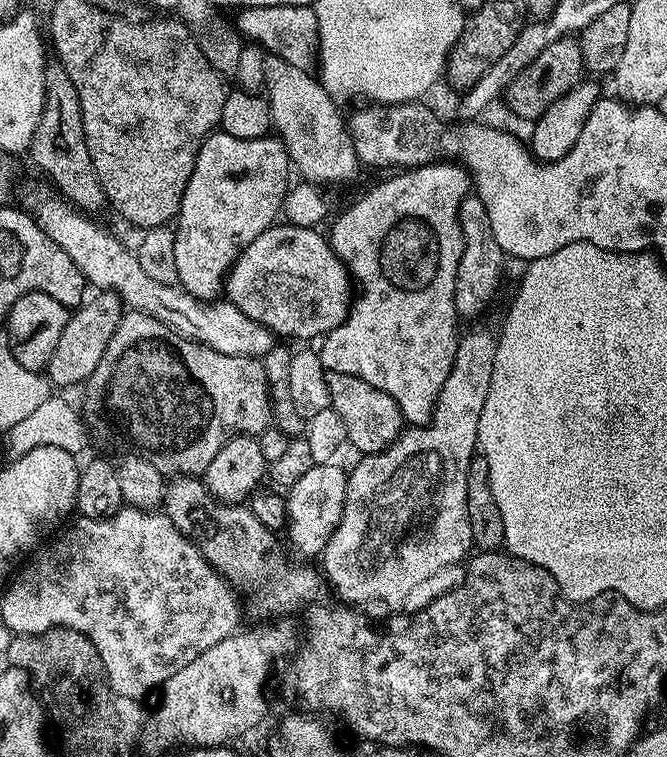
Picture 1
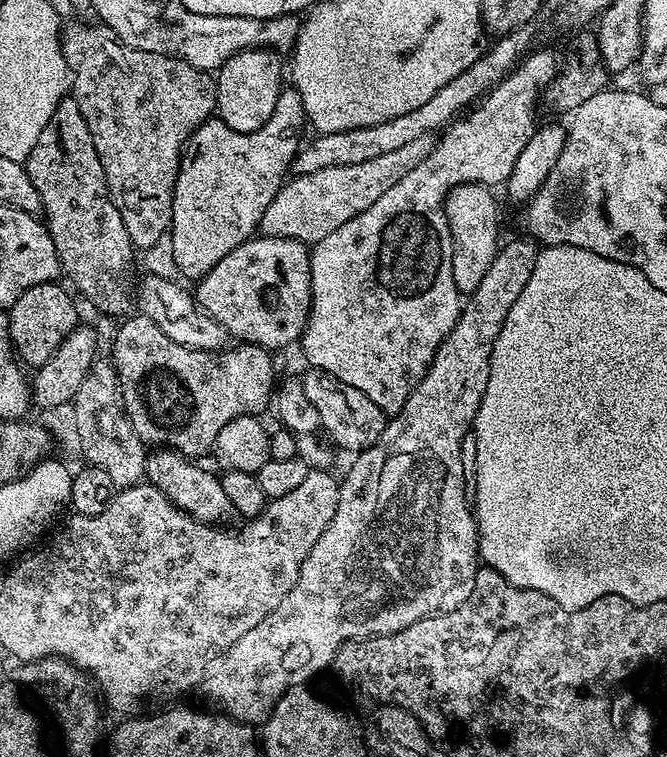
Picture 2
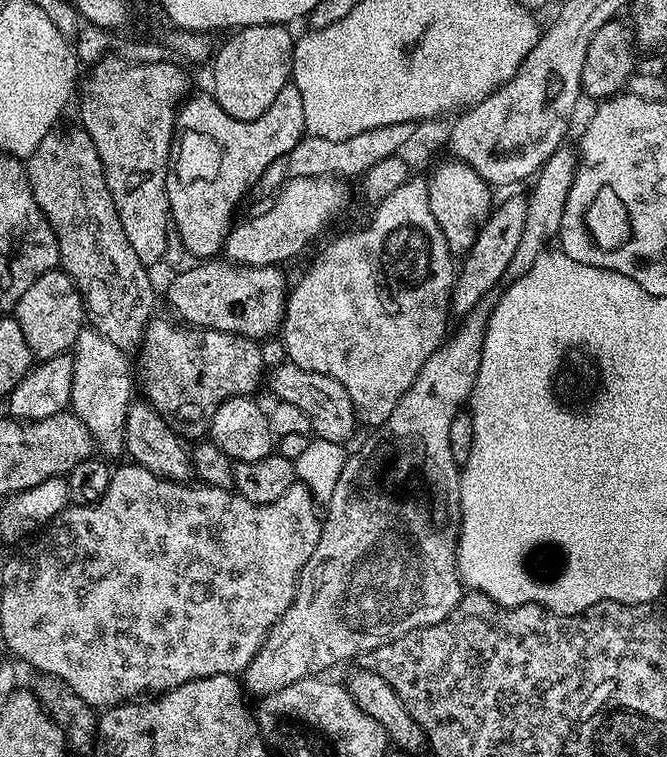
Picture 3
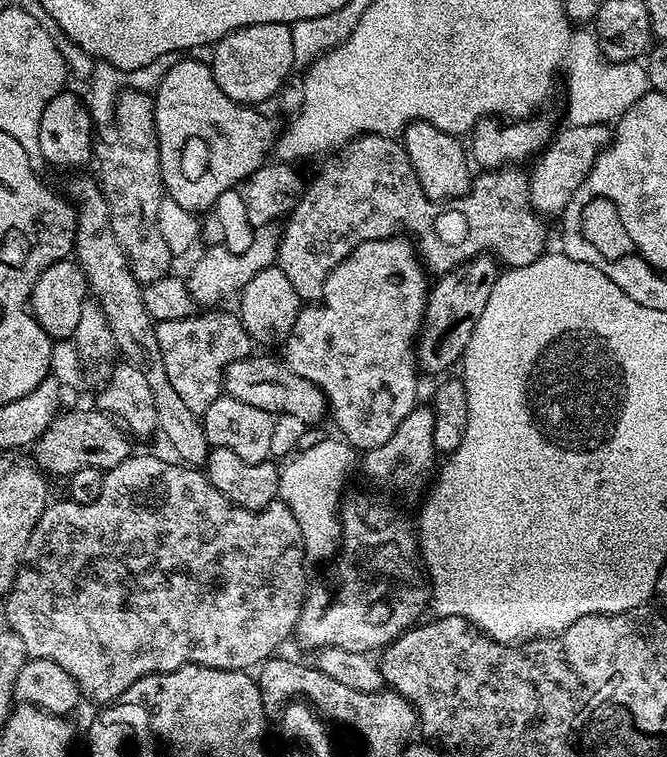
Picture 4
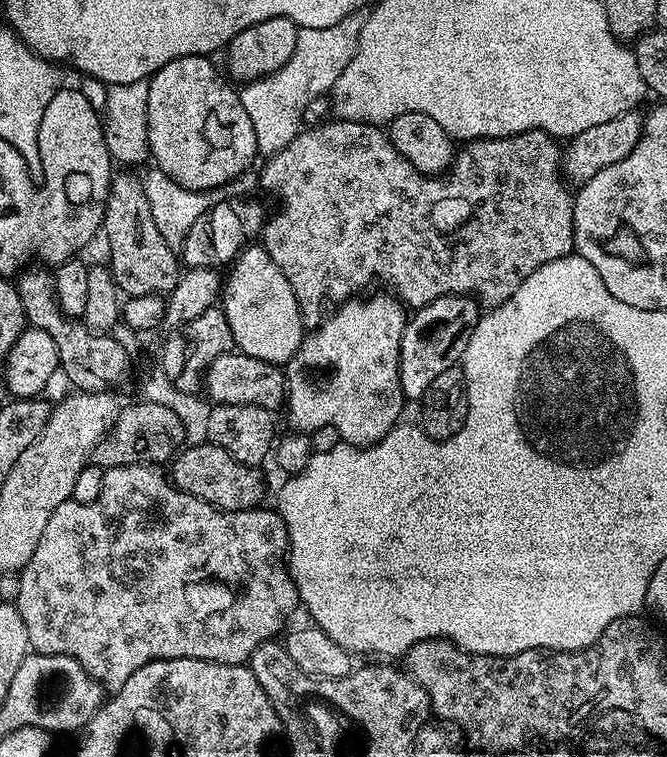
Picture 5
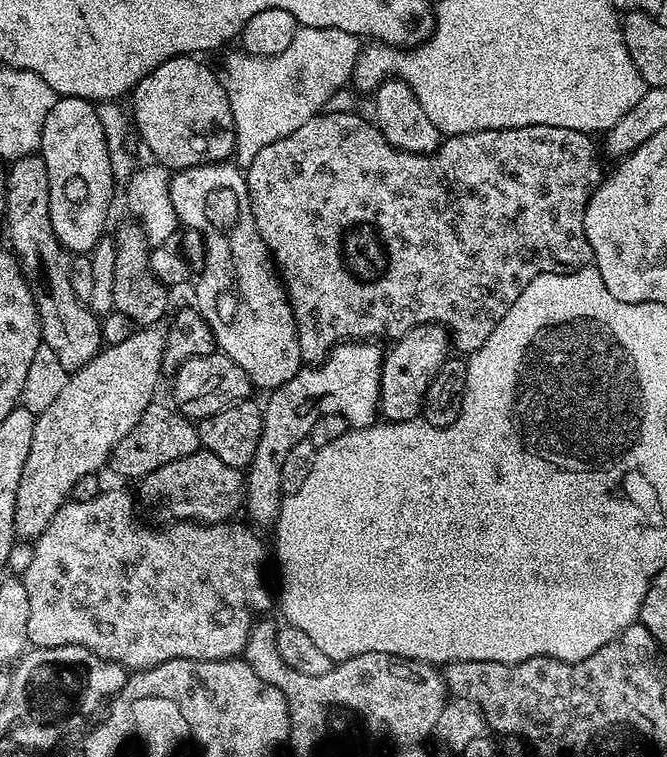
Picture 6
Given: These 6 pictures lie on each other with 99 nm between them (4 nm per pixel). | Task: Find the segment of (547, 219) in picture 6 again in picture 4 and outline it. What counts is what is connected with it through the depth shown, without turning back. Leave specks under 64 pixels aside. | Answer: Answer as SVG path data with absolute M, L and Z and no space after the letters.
M365 134L348 141L339 149L338 154L328 159L332 158L333 160L328 160L321 166L320 173L309 182L304 197L298 202L295 201L290 212L292 217L280 232L278 266L284 271L286 278L290 278L290 286L294 286L301 301L319 301L326 278L334 270L334 266L342 263L358 245L367 240L385 240L388 236L397 235L401 230L414 237L423 263L432 274L450 272L470 258L491 252L501 265L508 268L530 266L530 262L545 255L549 247L548 232L544 229L546 220L537 213L530 200L530 176L527 171L523 172L523 167L505 166L481 171L473 179L472 188L465 196L447 202L437 202L431 200L422 190L414 166L399 139Z

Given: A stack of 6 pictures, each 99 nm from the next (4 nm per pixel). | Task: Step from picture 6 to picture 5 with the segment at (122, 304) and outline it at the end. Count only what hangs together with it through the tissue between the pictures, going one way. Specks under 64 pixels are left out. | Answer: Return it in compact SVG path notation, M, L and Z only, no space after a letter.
M113 175L110 195L104 207L102 232L108 235L107 259L110 261L112 278L125 297L146 294L164 296L174 290L182 275L182 264L166 238L158 234L158 226L154 226L154 214L150 214L150 202L146 202L139 175Z

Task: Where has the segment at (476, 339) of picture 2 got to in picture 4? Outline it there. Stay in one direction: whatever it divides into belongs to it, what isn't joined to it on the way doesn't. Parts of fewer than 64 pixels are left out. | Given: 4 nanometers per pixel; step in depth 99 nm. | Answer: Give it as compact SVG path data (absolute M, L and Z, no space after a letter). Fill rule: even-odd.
M568 124L557 131L548 142L548 147L539 153L536 166L530 170L528 193L537 213L545 218L559 217L566 210L570 198L578 191L578 186L586 182L586 174L600 157L600 153L612 143L613 129L607 124L574 126ZM431 407L413 408L410 414L406 414L406 418L402 418L398 430L394 430L394 434L382 442L382 446L367 449L363 453L365 474L392 488L420 488L424 483L427 485L433 479L438 464L438 453L434 446L435 425L436 413ZM352 496L340 505L340 542L334 557L336 563L336 593L324 608L320 620L312 620L311 607L305 606L296 623L294 640L304 648L319 650L341 647L367 654L383 650L407 632L430 608L430 581L418 551L418 536L408 529L400 516L395 516L384 504L371 504L364 496Z

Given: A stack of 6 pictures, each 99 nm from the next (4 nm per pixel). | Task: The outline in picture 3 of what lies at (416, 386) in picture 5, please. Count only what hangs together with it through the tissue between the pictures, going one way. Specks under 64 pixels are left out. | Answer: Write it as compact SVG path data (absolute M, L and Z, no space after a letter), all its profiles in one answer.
M527 195L508 196L504 201L499 201L498 206L493 207L488 213L488 219L480 225L476 233L476 241L474 246L466 253L459 261L458 271L455 273L452 281L452 303L450 305L453 313L457 312L457 317L463 318L474 309L484 299L487 292L492 291L500 282L500 279L505 279L510 266L510 258L514 258L514 250L518 250L518 242L522 242L522 230L526 230L526 206L528 205Z

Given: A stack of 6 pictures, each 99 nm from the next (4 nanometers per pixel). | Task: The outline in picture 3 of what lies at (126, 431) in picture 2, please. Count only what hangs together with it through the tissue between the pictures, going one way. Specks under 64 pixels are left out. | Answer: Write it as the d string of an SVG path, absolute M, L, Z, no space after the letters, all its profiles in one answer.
M91 326L81 328L74 345L74 382L72 383L72 403L70 411L90 430L95 447L100 448L105 457L113 458L125 451L124 427L128 417L128 408L134 399L134 368L128 365L129 353L114 346Z

